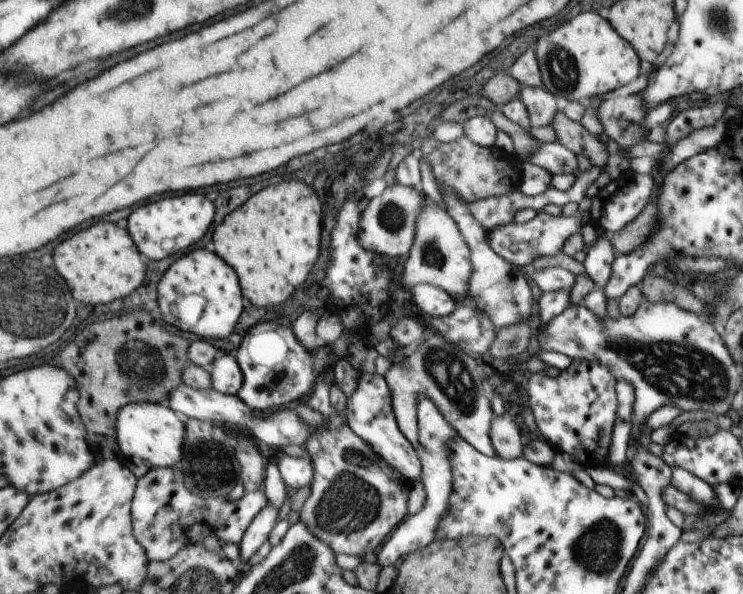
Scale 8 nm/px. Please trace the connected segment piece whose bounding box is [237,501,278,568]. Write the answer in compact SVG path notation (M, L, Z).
M267 504L255 514L251 524L247 525L241 540L238 542L239 558L237 565L245 568L249 564L249 558L259 550L259 546L267 541L269 532L277 520L277 508L273 504Z

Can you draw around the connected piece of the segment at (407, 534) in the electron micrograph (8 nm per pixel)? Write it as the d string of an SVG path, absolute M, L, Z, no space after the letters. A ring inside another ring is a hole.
M427 396L417 398L416 421L419 423L419 441L417 442L416 454L420 457L423 467L419 479L425 490L425 502L421 510L414 515L409 515L409 518L405 518L397 526L396 532L381 546L381 550L375 552L376 563L380 569L383 566L393 566L403 556L416 552L436 538L440 519L448 510L448 498L452 494L452 465L449 451L445 448L445 442L458 436L457 431L453 430L453 425L448 422L448 419L440 413L432 399L427 398Z

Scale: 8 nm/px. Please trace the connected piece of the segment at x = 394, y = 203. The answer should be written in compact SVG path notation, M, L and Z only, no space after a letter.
M393 184L387 186L381 194L364 201L360 214L359 243L365 250L373 251L382 257L397 258L411 252L415 240L416 217L424 205L425 196L415 188Z

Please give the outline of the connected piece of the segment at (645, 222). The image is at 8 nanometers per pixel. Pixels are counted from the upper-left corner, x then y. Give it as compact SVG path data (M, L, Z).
M651 200L621 230L607 235L612 250L616 254L624 255L641 246L657 226L657 218L657 206Z

